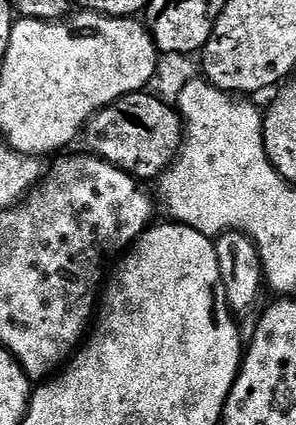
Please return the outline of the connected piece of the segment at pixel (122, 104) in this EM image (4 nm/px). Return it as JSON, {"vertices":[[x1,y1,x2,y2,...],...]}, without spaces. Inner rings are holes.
{"vertices":[[144,90,123,96,117,102,102,108,87,122,85,137,94,155,113,166,125,170,140,182,154,181,170,168,179,155,185,135,182,116,163,100,150,96]]}

